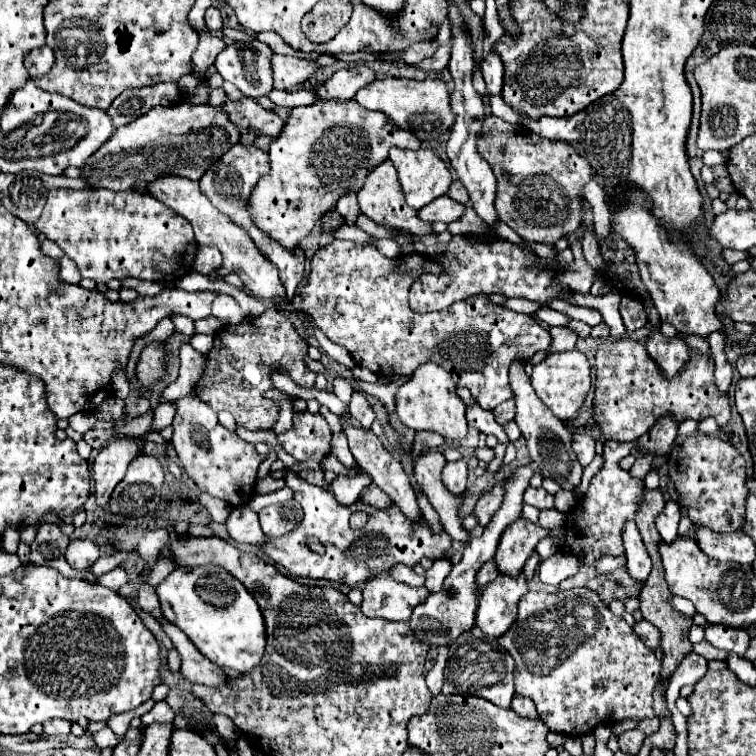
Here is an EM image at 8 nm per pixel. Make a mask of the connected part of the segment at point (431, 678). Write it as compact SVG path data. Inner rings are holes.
M442 645L438 649L438 659L436 659L434 667L426 673L426 685L432 691L432 695L438 695L442 689L442 671L444 671L446 659L448 659L448 645Z

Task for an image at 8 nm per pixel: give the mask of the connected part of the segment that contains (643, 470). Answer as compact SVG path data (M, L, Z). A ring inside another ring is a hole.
M648 453L648 455L640 457L640 459L636 459L636 463L632 465L630 473L632 473L634 477L638 477L638 479L644 479L646 473L650 471L650 465L652 465L652 453Z

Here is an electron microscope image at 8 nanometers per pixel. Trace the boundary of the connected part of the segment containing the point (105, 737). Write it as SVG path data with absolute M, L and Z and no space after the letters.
M104 727L102 731L94 733L94 739L96 739L96 745L98 745L98 747L102 747L102 749L104 749L104 747L116 747L118 743L122 743L122 741L124 741L124 737L114 735L110 727Z

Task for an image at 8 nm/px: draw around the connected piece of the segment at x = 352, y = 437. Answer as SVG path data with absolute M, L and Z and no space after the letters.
M344 427L344 433L348 435L350 451L352 451L356 463L360 463L362 471L370 473L374 477L374 483L380 485L380 489L388 491L388 495L392 495L392 501L398 505L398 509L404 513L404 517L408 521L420 519L420 509L418 509L418 503L416 503L414 489L410 487L410 481L408 481L404 469L402 469L400 461L392 453L388 453L384 449L384 445L380 443L380 439L374 433L368 433L368 431L362 431L362 429L354 429L354 427Z

